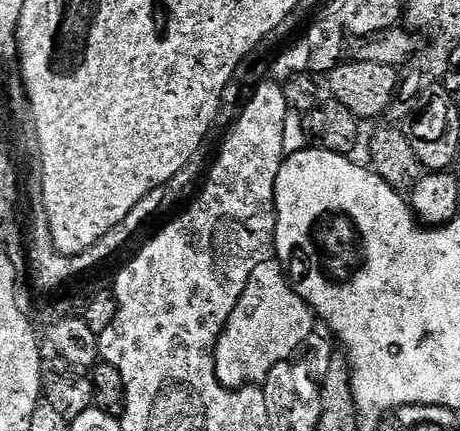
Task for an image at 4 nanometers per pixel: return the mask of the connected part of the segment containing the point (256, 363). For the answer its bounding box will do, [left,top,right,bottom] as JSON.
[213,258,315,388]

